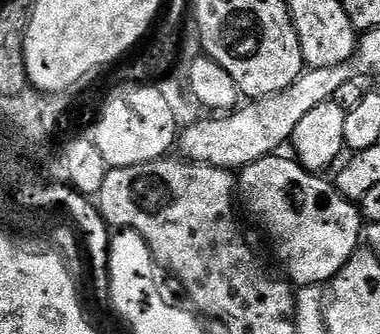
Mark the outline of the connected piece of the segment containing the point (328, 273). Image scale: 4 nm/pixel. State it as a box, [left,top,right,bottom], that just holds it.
[236,156,364,288]

